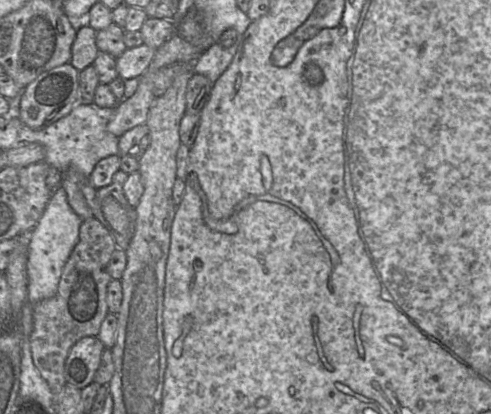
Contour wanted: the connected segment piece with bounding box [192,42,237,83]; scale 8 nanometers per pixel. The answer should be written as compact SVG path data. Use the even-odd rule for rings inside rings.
M218 42L214 43L193 63L193 71L215 83L232 62L236 51L237 45L224 48Z

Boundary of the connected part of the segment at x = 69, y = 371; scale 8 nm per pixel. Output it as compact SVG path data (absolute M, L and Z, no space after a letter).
M86 336L70 349L65 361L64 374L67 384L82 389L93 382L105 346L97 336Z

